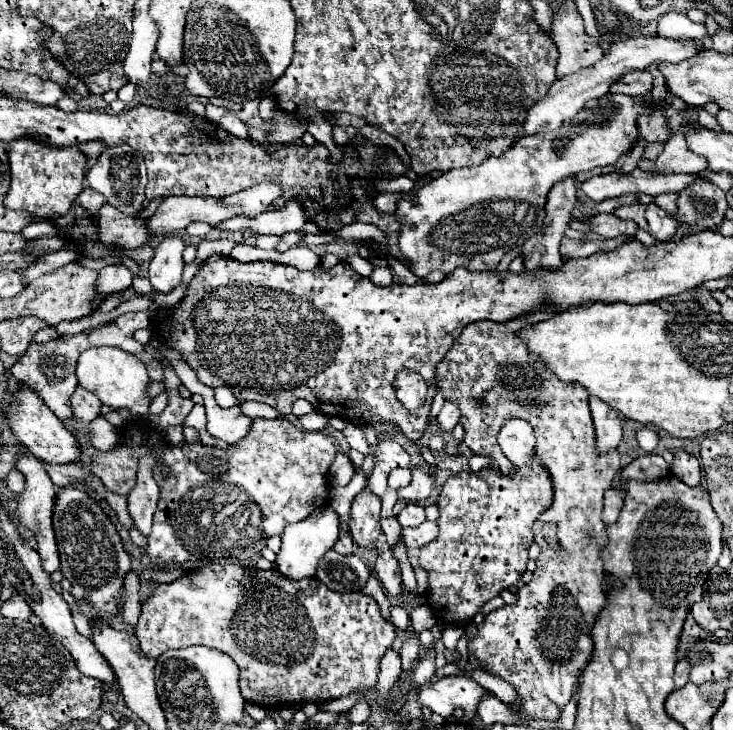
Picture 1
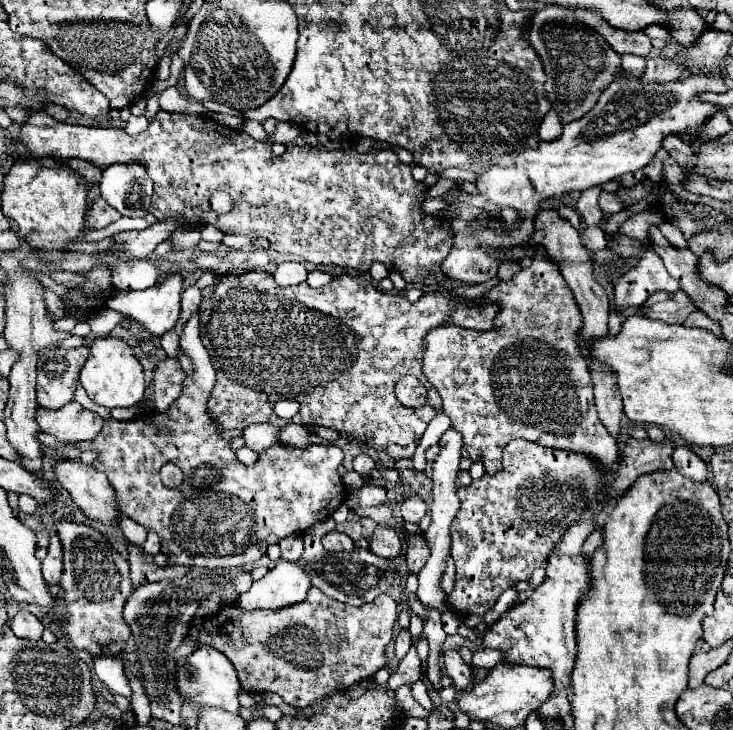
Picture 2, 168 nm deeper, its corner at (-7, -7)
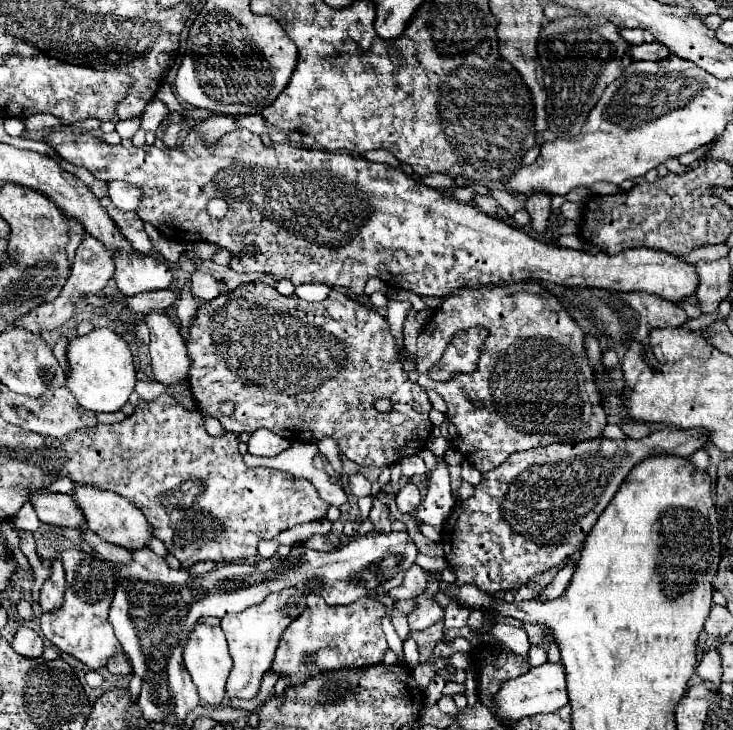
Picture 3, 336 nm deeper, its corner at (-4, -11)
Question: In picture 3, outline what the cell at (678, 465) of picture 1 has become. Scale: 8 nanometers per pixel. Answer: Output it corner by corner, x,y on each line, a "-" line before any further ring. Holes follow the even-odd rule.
699,449
699,451
695,451
691,457
689,457
689,463
695,467
695,469
707,469
707,465
709,465
709,455
703,451
703,449

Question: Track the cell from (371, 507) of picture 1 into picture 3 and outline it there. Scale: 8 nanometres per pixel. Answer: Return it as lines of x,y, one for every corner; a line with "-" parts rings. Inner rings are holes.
355,473
349,477
349,489
351,489
351,495
355,495
357,499
371,497
371,483
361,473

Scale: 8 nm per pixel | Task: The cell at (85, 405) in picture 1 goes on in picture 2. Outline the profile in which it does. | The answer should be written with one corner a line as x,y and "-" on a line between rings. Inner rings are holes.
72,401
60,409
38,407
36,423
44,433
50,433
58,439
92,441
102,431
104,419
98,413
84,409
80,403

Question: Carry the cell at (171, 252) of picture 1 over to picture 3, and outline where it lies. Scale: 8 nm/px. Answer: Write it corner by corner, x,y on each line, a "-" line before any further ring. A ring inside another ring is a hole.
151,309
143,315
143,323
151,333
151,367
159,383
177,383
189,373
189,355
179,335
179,325
167,311

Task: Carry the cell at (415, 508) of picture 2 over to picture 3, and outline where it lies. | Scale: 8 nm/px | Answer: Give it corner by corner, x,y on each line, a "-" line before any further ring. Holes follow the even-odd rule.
407,483
396,496
397,509
401,513
415,513
415,509
421,503
421,493
419,487
413,483

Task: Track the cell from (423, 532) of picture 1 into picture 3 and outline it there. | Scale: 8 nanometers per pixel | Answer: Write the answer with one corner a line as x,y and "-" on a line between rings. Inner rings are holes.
413,565
405,573
403,585
397,587
397,591
389,591
389,595
393,599
413,599
425,589
425,579
427,579
427,571
419,565

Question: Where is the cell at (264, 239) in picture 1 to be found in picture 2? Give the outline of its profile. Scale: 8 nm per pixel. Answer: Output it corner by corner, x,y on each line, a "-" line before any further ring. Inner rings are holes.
224,235
222,245
224,245
226,249
248,249
250,239
244,237
244,235

